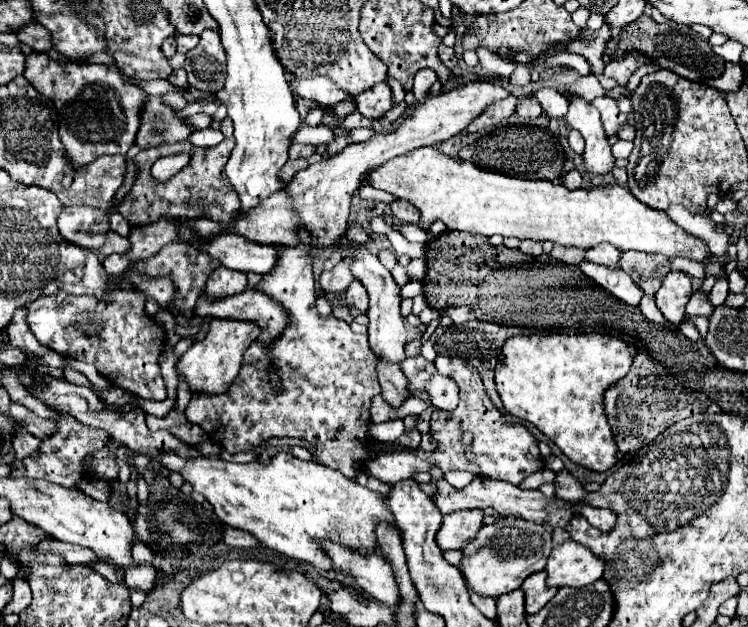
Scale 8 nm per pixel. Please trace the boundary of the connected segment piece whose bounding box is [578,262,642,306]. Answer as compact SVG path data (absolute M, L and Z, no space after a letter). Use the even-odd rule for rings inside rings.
M580 262L578 268L590 280L594 280L598 286L602 286L610 294L614 294L618 300L622 300L622 302L626 302L630 306L640 304L642 290L620 268L608 268L608 266L600 266L600 264L592 264L592 262Z

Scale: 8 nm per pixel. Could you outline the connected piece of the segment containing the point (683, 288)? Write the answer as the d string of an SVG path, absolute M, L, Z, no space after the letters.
M674 270L664 278L654 300L656 300L658 310L664 314L664 318L670 324L676 324L684 318L684 306L688 304L690 296L692 296L690 278L684 272Z

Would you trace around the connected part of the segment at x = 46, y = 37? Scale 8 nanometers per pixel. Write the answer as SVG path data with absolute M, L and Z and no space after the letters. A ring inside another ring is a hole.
M28 24L18 32L20 42L28 44L36 52L50 52L52 50L52 38L50 32L40 24Z

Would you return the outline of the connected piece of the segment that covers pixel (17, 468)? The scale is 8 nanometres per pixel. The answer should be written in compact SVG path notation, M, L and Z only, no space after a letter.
M58 412L58 432L44 440L40 450L36 452L36 456L30 456L28 460L16 460L12 464L12 474L16 478L42 478L48 482L56 482L60 486L74 486L76 482L80 482L82 478L88 476L88 466L82 462L86 454L104 448L104 444L110 440L106 430L98 430L92 426L84 426L80 424L74 416L62 414Z

